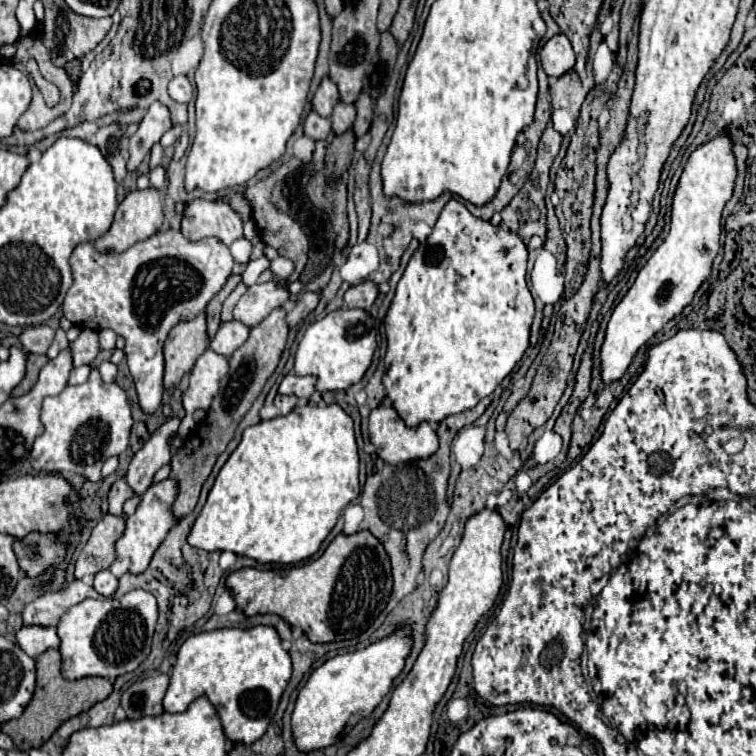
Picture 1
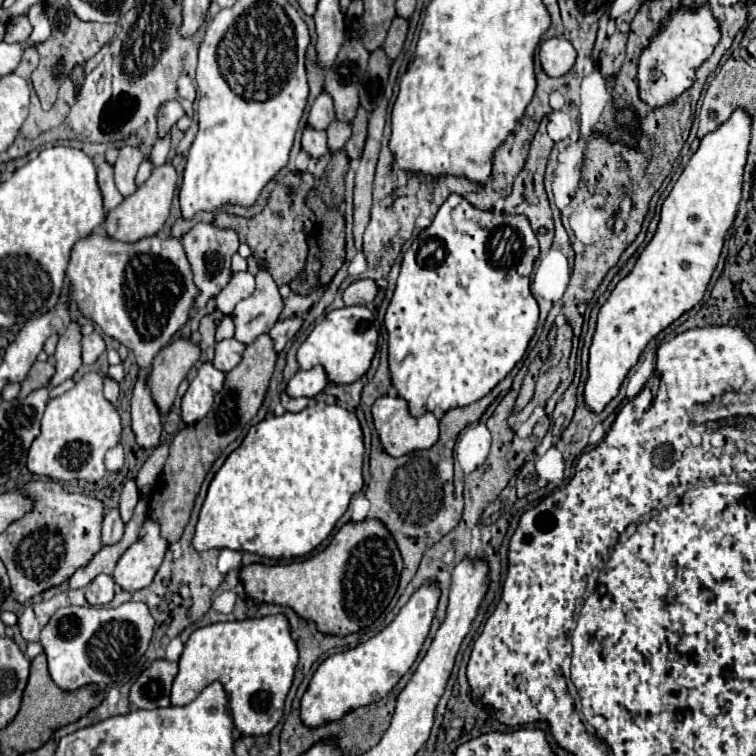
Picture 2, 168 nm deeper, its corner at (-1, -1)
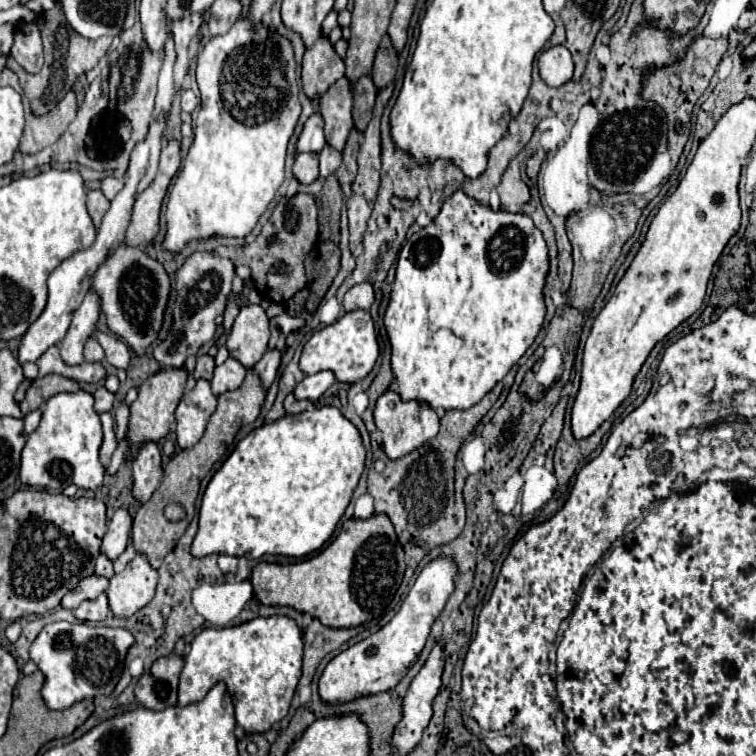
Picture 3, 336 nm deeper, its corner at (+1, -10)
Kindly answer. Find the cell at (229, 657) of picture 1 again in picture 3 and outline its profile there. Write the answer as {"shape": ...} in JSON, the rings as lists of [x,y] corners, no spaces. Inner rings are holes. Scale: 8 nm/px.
{"shape":[[[257,617],[235,627],[203,629],[195,635],[185,655],[177,705],[185,707],[201,701],[215,683],[223,681],[235,705],[237,725],[241,725],[245,733],[265,733],[289,711],[301,675],[301,659],[303,635],[289,617]]]}

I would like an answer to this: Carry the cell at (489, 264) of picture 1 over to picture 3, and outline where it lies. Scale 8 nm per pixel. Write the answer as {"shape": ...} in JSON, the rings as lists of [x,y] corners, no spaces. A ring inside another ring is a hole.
{"shape":[[[455,191],[441,213],[401,247],[391,301],[383,323],[391,343],[391,369],[403,401],[419,401],[433,411],[439,407],[465,411],[477,405],[533,345],[543,317],[543,283],[549,271],[547,245],[527,215],[493,211]]]}

